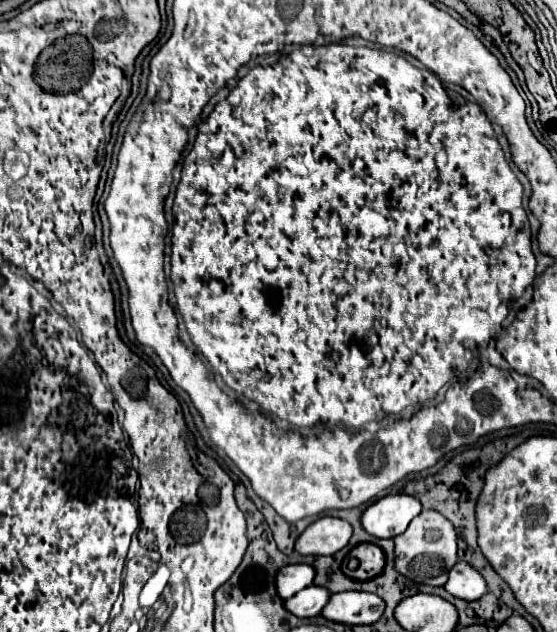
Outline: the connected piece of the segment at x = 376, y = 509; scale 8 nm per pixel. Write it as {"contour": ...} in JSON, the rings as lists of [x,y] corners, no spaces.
{"contour":[[[391,494],[375,504],[371,504],[363,516],[361,524],[363,528],[377,536],[377,538],[395,538],[403,534],[413,518],[423,512],[423,506],[417,498],[407,494]]]}

